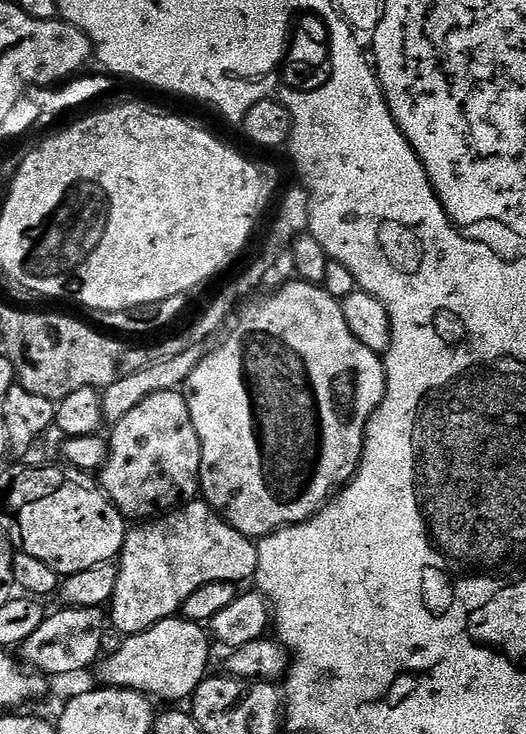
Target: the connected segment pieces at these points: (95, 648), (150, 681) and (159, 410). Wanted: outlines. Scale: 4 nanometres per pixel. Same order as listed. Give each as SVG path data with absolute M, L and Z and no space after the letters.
M60 606L53 616L52 613L45 615L42 626L38 626L38 630L34 630L34 634L30 634L30 638L26 638L24 642L19 644L19 659L29 669L48 678L72 676L75 672L84 672L92 663L93 667L105 651L104 624L106 628L104 608Z
M183 615L171 616L145 632L123 637L119 642L120 648L114 649L112 653L109 651L99 661L101 685L143 692L145 696L157 701L184 702L193 696L204 677L209 675L209 633L205 625L185 620Z
M180 390L158 392L142 398L111 429L108 456L98 479L114 506L132 522L144 522L197 499L200 491L202 446Z

